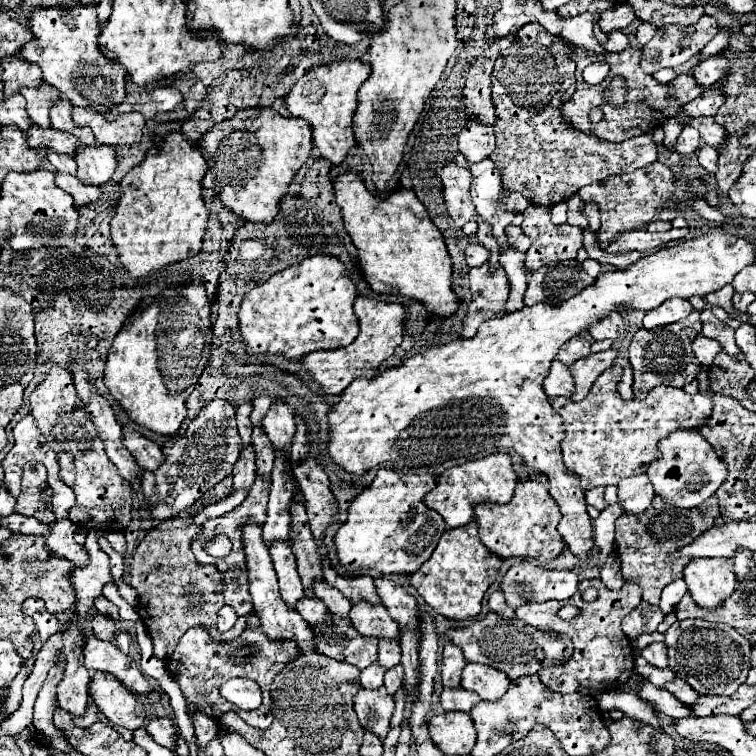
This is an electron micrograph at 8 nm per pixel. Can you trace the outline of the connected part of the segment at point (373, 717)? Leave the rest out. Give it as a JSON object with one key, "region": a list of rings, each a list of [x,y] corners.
{"region":[[[385,687],[369,691],[369,689],[359,689],[355,695],[355,713],[361,721],[361,725],[375,733],[379,739],[385,739],[389,731],[389,721],[393,713],[395,701],[387,695]]]}

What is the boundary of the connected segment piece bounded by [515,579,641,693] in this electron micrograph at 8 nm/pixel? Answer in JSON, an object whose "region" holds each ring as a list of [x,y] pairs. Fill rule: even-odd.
{"region":[[[583,579],[579,583],[577,595],[573,595],[567,601],[547,601],[547,603],[535,603],[535,605],[523,605],[515,609],[517,619],[525,621],[525,625],[531,625],[541,631],[559,631],[571,637],[575,649],[569,661],[561,665],[551,665],[541,669],[539,679],[543,685],[547,685],[551,691],[557,693],[573,693],[577,689],[587,689],[587,691],[611,691],[613,687],[621,687],[629,681],[629,675],[635,671],[635,655],[633,655],[633,645],[631,639],[625,637],[621,631],[621,619],[633,611],[641,603],[641,589],[633,583],[625,583],[623,589],[619,591],[609,591],[599,579]],[[589,587],[595,587],[599,591],[599,597],[591,603],[581,599],[581,593]],[[565,605],[577,605],[583,613],[571,621],[561,621],[557,617],[557,611]]]}

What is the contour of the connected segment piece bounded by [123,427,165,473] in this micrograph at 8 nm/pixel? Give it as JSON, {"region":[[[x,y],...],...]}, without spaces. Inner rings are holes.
{"region":[[[123,427],[123,433],[125,433],[125,447],[135,455],[141,469],[155,473],[155,469],[165,463],[165,455],[159,445],[155,445],[153,441],[145,439],[143,435],[139,435],[131,429]]]}

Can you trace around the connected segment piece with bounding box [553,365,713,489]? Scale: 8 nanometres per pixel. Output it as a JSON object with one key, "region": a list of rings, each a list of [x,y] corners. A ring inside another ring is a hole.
{"region":[[[613,365],[601,373],[589,395],[581,403],[557,397],[553,399],[553,409],[563,417],[565,439],[561,441],[563,463],[569,471],[581,477],[583,489],[593,489],[597,485],[617,485],[623,477],[639,475],[647,471],[649,461],[657,457],[657,441],[665,439],[677,429],[695,429],[705,423],[711,415],[711,397],[695,393],[689,395],[683,389],[657,385],[645,401],[623,401],[617,393],[621,367]],[[573,417],[577,421],[573,421]],[[575,431],[575,437],[573,437]],[[567,443],[593,443],[587,447],[567,445]]]}

